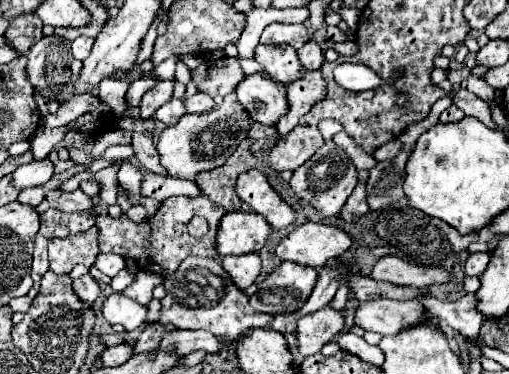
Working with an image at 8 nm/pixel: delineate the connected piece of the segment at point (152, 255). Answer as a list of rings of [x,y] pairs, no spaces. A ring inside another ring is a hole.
[[[172,196],[166,198],[160,206],[160,210],[144,220],[142,224],[134,224],[132,220],[128,220],[124,214],[120,216],[120,220],[114,220],[110,216],[98,216],[96,218],[96,226],[98,226],[98,240],[100,240],[100,252],[114,252],[120,254],[124,258],[134,258],[138,262],[138,268],[168,276],[172,274],[180,262],[188,256],[218,256],[216,248],[214,248],[214,236],[216,236],[216,228],[220,218],[224,216],[224,208],[220,208],[220,204],[212,204],[208,198],[198,196],[198,198],[188,198],[188,196]],[[192,216],[202,216],[208,220],[210,230],[200,236],[194,238],[188,234],[186,224],[190,222]]]

